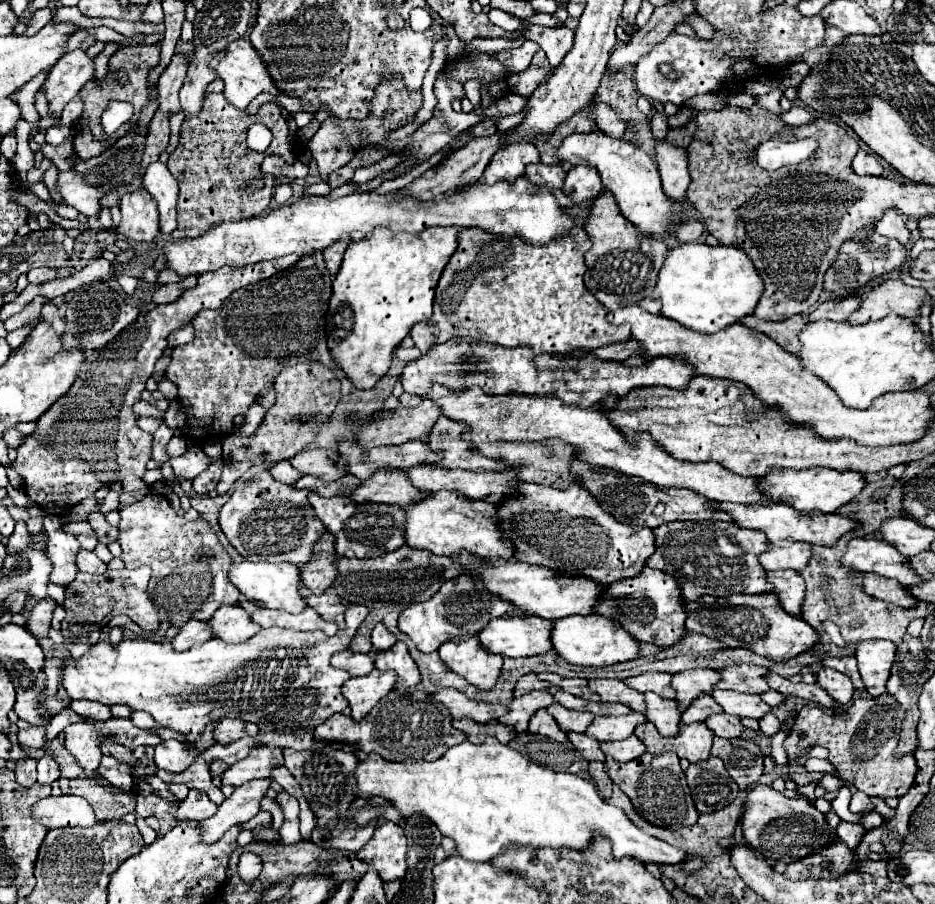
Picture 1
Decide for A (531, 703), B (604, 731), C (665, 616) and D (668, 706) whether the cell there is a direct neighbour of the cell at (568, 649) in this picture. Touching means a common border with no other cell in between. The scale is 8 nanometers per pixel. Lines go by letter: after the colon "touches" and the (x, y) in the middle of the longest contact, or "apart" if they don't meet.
A: apart
B: apart
C: touches (619, 623)
D: apart

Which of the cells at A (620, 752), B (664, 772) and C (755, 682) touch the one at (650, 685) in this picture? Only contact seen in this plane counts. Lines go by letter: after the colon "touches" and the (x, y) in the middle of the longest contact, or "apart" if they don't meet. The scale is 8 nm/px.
A: apart
B: apart
C: apart

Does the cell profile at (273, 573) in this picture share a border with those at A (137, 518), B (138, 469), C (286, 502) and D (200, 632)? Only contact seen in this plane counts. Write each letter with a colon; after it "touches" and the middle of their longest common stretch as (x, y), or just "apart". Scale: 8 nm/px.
A: touches (233, 583)
B: apart
C: touches (271, 562)
D: apart

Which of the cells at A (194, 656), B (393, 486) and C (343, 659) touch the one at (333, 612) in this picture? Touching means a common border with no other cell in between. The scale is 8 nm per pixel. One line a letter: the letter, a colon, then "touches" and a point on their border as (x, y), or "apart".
A: touches (344, 617)
B: apart
C: apart

